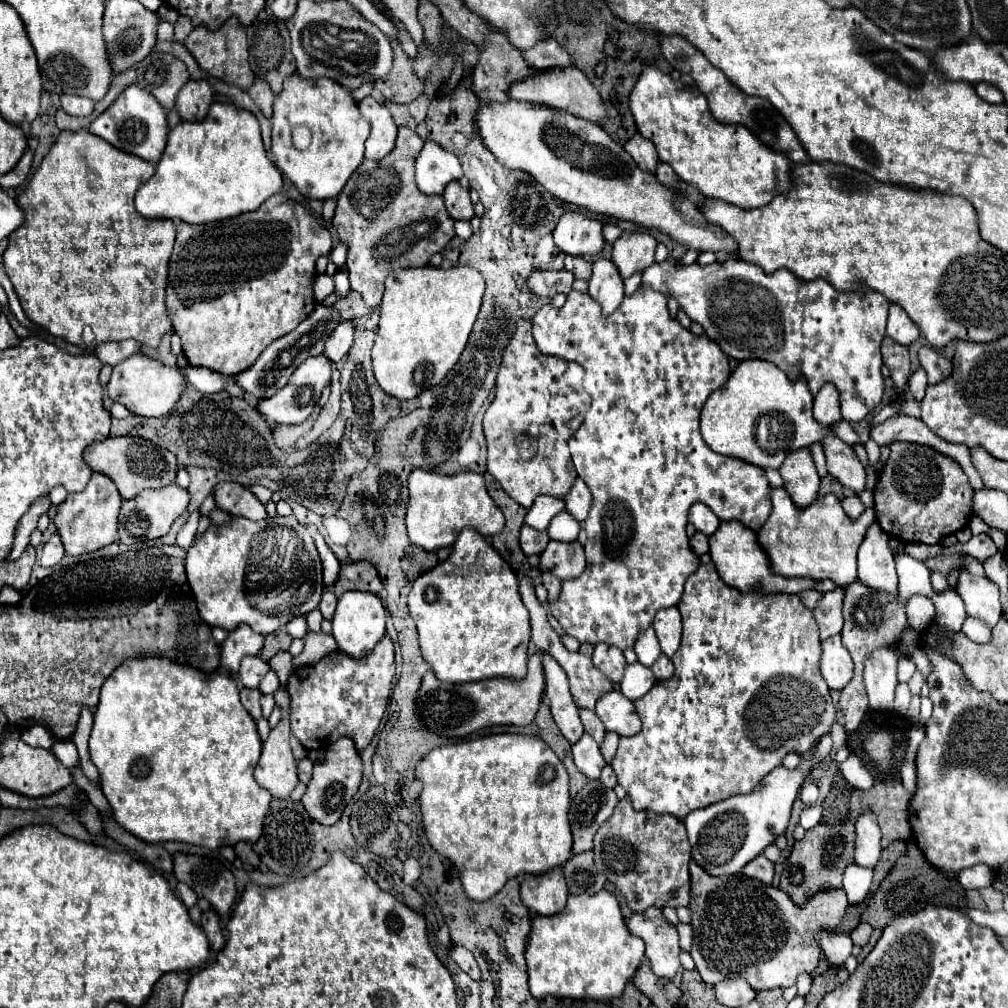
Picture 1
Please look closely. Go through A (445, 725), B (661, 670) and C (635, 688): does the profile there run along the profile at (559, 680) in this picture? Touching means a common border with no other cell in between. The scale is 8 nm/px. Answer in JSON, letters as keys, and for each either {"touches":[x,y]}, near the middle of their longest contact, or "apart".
{"A":{"touches":[542,672]},"B":"apart","C":"apart"}

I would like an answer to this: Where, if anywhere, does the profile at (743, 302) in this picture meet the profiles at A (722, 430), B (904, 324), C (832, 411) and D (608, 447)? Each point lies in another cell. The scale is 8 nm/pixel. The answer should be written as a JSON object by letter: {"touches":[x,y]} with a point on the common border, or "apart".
{"A":{"touches":[782,371]},"B":{"touches":[887,318]},"C":{"touches":[837,392]},"D":{"touches":[717,344]}}

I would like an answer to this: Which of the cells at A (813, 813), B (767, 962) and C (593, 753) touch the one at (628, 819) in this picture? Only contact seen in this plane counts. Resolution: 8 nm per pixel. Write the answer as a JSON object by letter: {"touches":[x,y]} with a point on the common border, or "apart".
{"A":"apart","B":{"touches":[689,882]},"C":"apart"}

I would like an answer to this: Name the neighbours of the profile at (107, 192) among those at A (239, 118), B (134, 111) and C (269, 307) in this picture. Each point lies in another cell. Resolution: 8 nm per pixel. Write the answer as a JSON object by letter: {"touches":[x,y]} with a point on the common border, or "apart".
{"A":{"touches":[138,210]},"B":{"touches":[119,149]},"C":{"touches":[167,279]}}

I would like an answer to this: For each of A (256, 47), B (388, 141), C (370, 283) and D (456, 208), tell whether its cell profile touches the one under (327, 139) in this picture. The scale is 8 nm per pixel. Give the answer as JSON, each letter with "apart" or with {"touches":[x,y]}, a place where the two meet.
{"A":{"touches":[284,82]},"B":{"touches":[369,128]},"C":{"touches":[349,177]},"D":"apart"}

